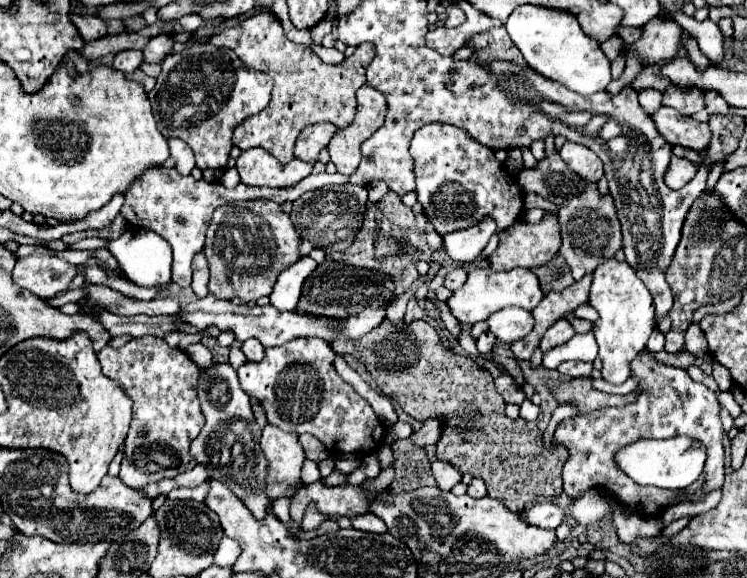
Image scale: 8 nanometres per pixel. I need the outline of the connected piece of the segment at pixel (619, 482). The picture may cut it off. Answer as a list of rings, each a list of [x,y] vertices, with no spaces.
[[[650,351],[640,353],[640,357],[636,357],[636,361],[630,365],[630,369],[632,369],[632,375],[638,377],[638,381],[640,381],[640,385],[638,385],[640,399],[636,403],[624,405],[624,407],[602,407],[602,409],[596,409],[596,411],[586,413],[586,415],[566,419],[556,427],[556,433],[554,433],[556,441],[562,443],[570,451],[570,457],[568,457],[568,461],[564,465],[564,471],[562,471],[566,495],[570,499],[576,499],[576,497],[582,497],[588,489],[606,489],[608,493],[618,495],[620,501],[624,505],[632,507],[636,513],[654,515],[654,513],[664,511],[668,507],[668,501],[676,495],[676,491],[636,485],[632,479],[624,477],[624,473],[620,473],[620,469],[616,469],[612,465],[612,451],[616,451],[620,445],[628,445],[628,443],[638,441],[638,439],[666,439],[666,437],[674,437],[674,435],[696,437],[708,449],[706,483],[702,485],[700,491],[694,493],[694,499],[702,499],[710,491],[722,487],[722,483],[724,483],[724,435],[726,435],[726,431],[724,431],[722,421],[720,421],[720,409],[722,407],[716,399],[716,393],[710,391],[706,385],[692,381],[686,371],[680,371],[680,369],[674,369],[674,367],[668,367],[668,365],[656,361],[654,353],[650,353]]]

